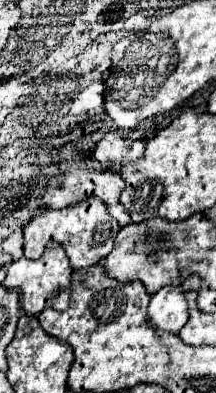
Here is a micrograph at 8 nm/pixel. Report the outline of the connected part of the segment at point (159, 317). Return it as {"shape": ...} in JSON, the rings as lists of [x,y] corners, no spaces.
{"shape":[[[162,287],[154,293],[148,305],[148,319],[158,329],[178,333],[188,321],[188,303],[182,287]]]}

